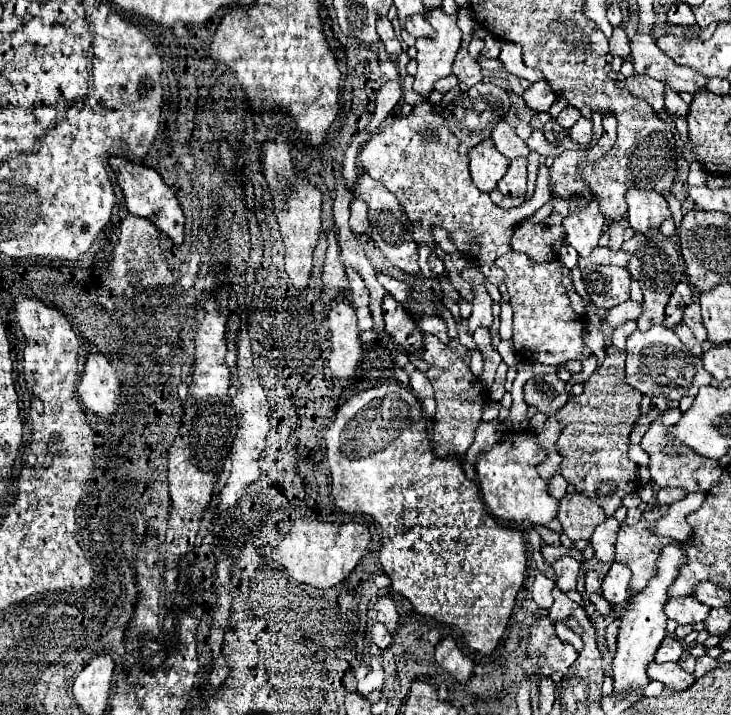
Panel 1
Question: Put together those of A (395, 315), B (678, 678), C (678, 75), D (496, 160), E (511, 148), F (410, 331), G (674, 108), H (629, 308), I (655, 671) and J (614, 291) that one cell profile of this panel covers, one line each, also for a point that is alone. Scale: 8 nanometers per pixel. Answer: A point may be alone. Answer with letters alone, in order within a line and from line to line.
A F
B I
C
D
E
G
H
J

